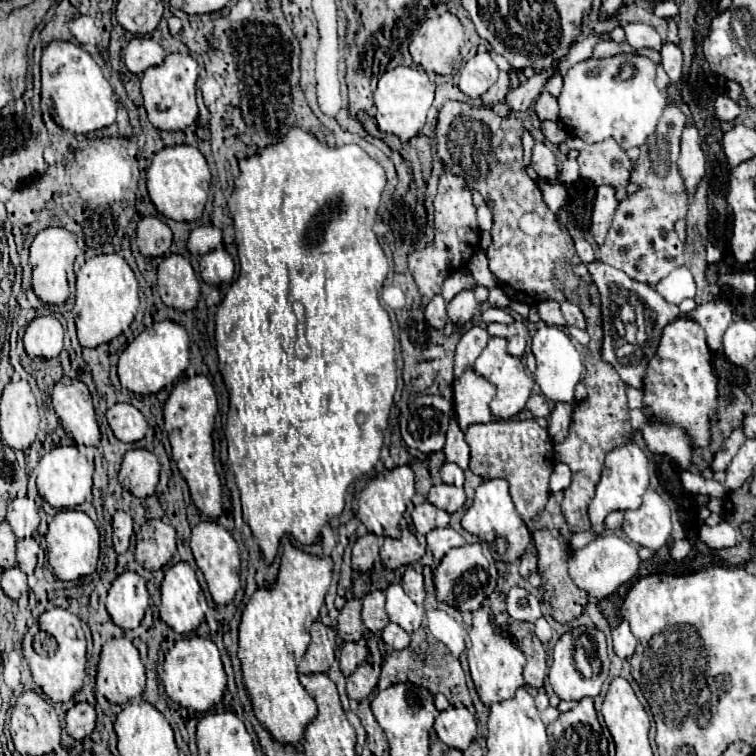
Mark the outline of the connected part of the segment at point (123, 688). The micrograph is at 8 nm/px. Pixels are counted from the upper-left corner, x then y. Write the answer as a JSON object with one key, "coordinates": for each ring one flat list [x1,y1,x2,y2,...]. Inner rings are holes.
{"coordinates":[[113,637,103,645,97,691,115,705,123,705,145,691,145,667,137,647,127,637]]}

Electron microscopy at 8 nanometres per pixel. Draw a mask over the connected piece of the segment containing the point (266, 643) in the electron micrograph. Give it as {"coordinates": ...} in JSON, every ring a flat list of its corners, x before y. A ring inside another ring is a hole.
{"coordinates":[[287,541,275,583,271,587,259,587,243,611,239,625,239,659,243,679,257,719,281,743,301,743,305,725,317,715,313,697,309,697,305,687,299,683,297,665,309,647,309,629,325,603,331,573,331,557,309,555]]}

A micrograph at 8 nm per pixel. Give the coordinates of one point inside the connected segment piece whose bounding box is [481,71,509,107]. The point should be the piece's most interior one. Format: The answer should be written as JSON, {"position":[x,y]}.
{"position":[497,93]}

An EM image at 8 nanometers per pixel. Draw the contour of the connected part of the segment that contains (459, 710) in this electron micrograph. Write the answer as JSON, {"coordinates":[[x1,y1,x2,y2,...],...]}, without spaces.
{"coordinates":[[451,705,435,719,435,731,445,745,465,751,469,743,477,737,475,715,469,713,469,709,465,707]]}

